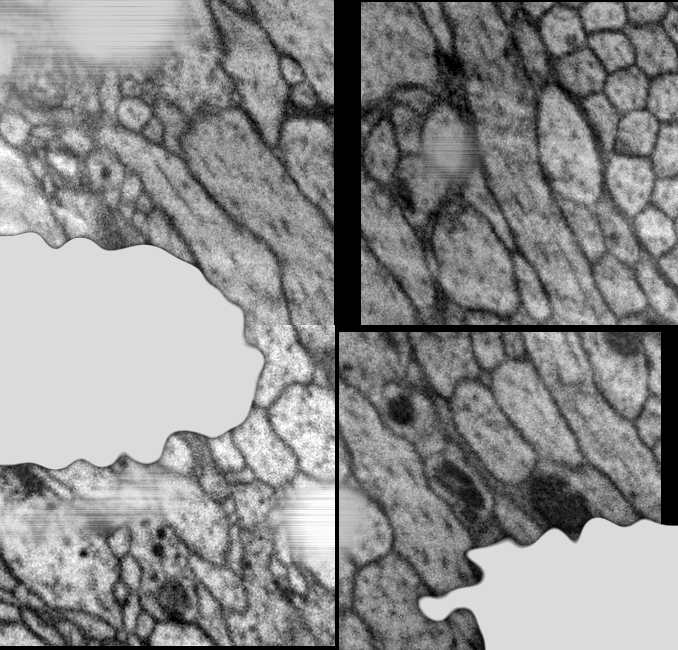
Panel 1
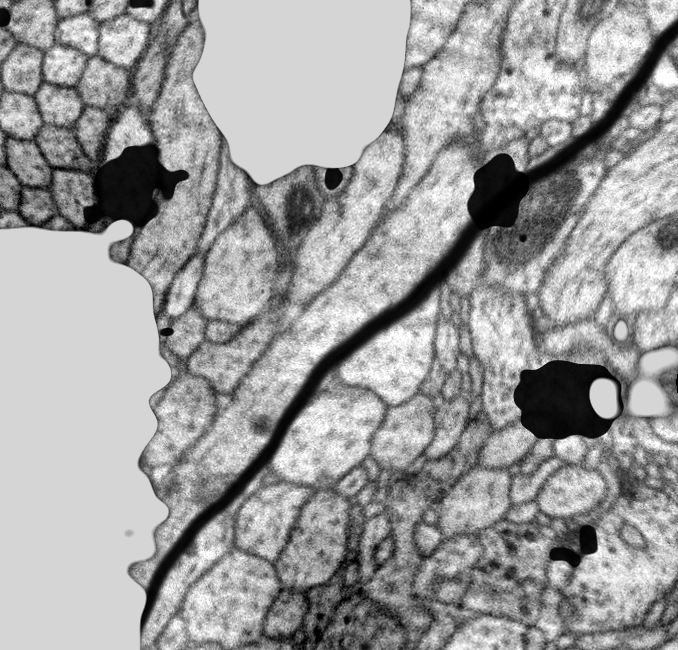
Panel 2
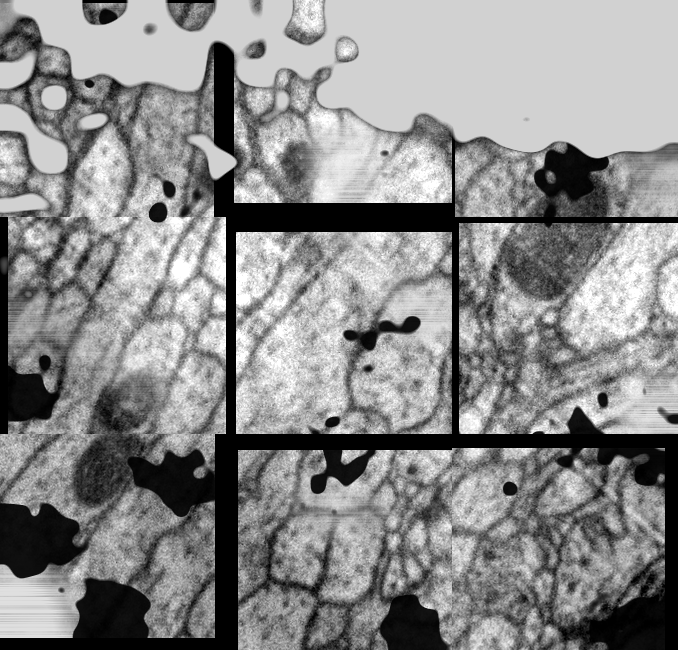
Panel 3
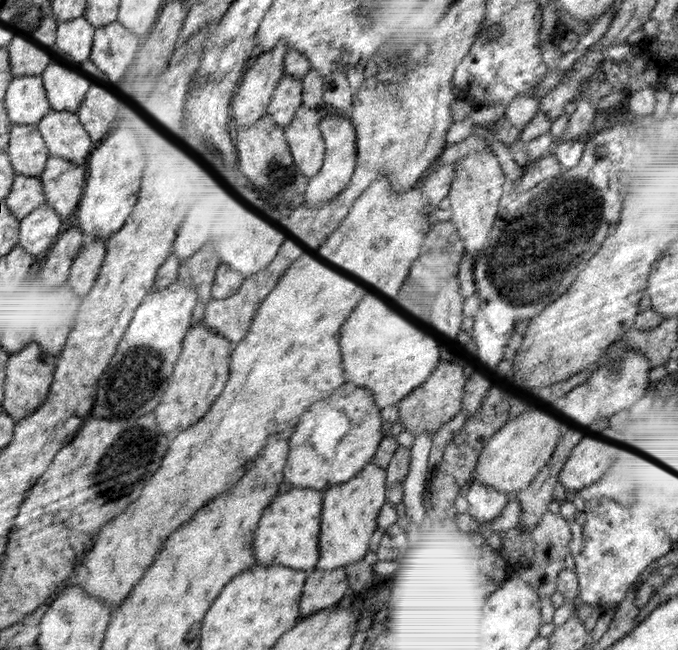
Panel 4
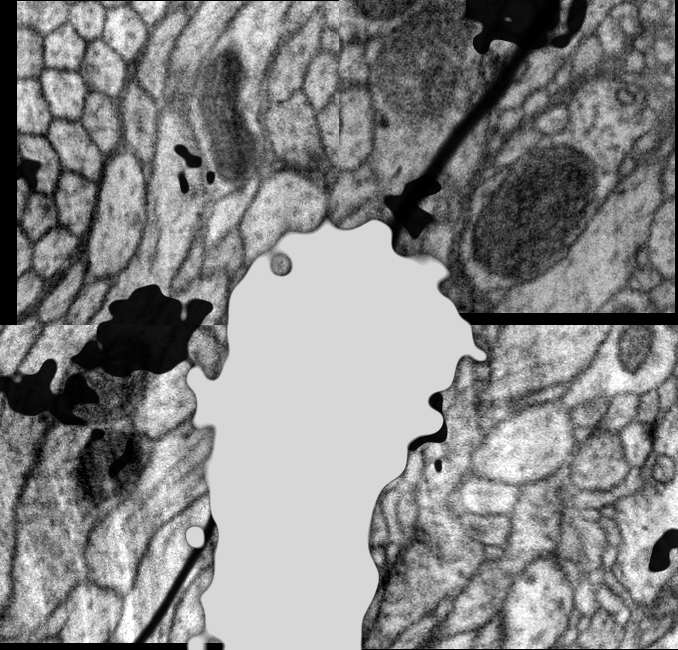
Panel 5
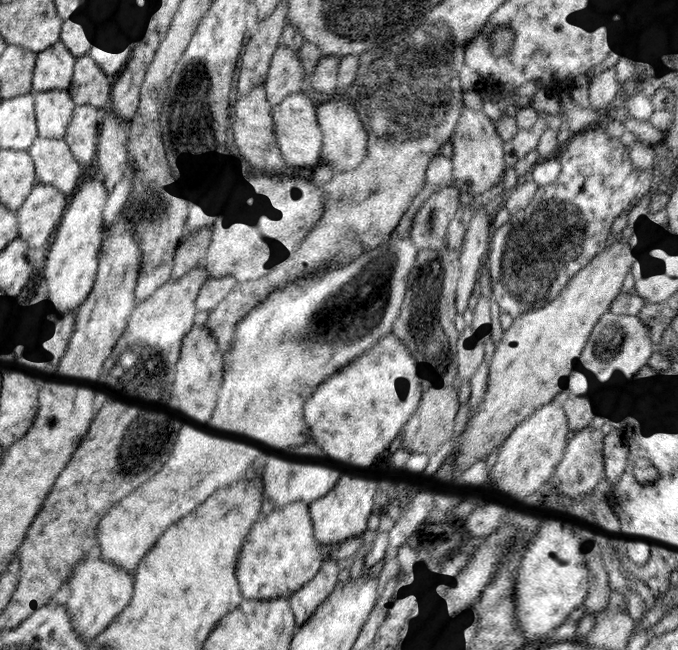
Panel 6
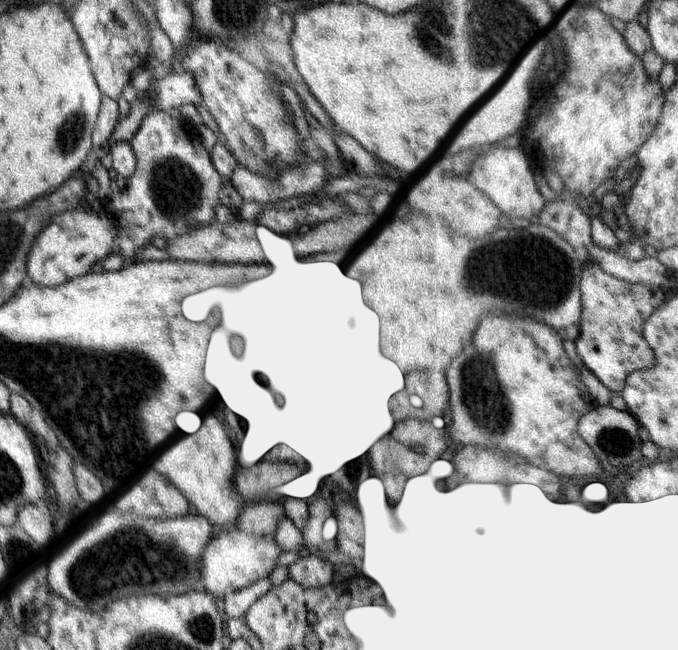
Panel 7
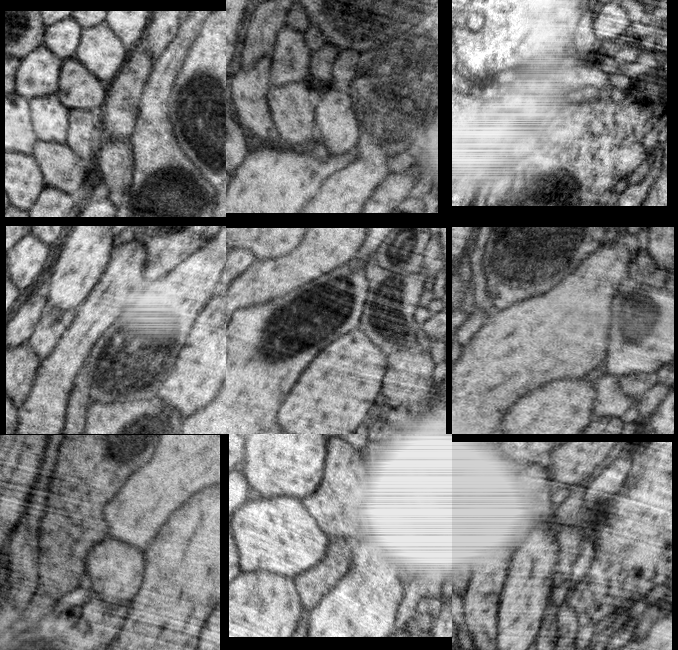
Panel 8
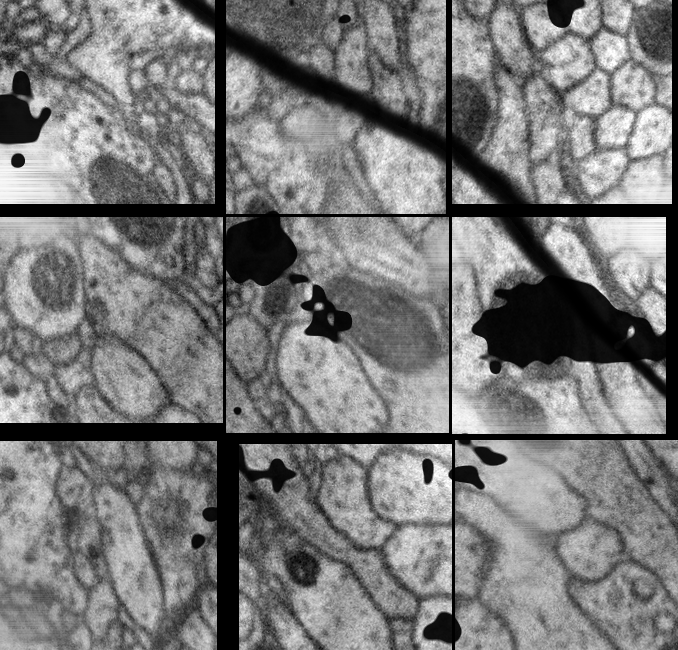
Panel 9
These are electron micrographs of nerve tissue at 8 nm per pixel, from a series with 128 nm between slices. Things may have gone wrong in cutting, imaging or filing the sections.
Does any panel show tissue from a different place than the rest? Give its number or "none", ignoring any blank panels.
7

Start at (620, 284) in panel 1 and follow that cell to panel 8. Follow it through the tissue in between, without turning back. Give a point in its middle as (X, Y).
(20, 366)

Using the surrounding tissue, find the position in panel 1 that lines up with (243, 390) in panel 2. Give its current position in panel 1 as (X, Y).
(420, 378)

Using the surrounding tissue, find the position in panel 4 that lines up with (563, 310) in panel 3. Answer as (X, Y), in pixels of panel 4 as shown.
(547, 317)

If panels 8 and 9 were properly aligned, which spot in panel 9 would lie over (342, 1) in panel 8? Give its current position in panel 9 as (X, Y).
(310, 10)

